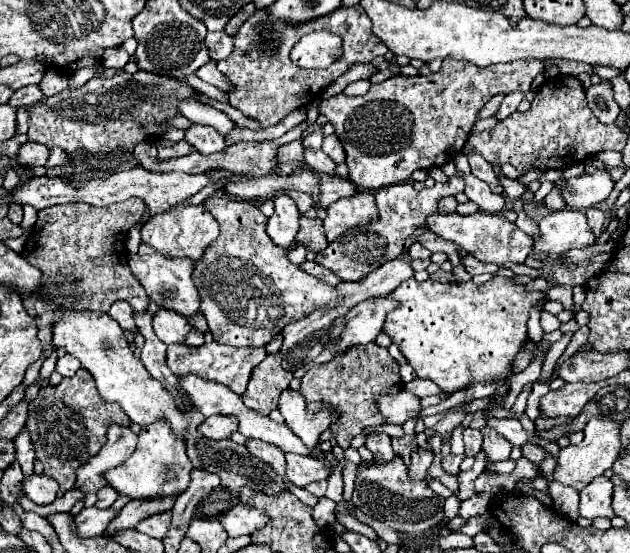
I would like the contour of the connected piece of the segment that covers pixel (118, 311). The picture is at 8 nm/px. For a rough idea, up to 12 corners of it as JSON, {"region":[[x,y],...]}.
{"region":[[124,300],[114,302],[108,316],[122,330],[136,330],[132,308]]}

